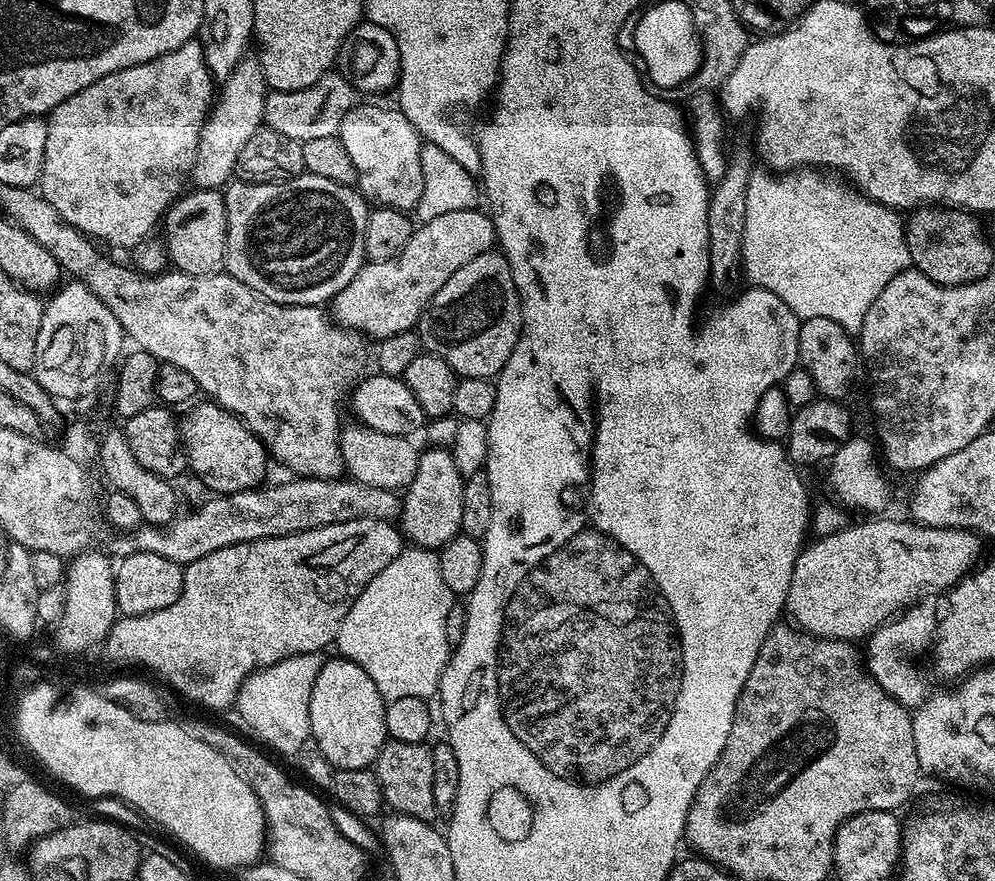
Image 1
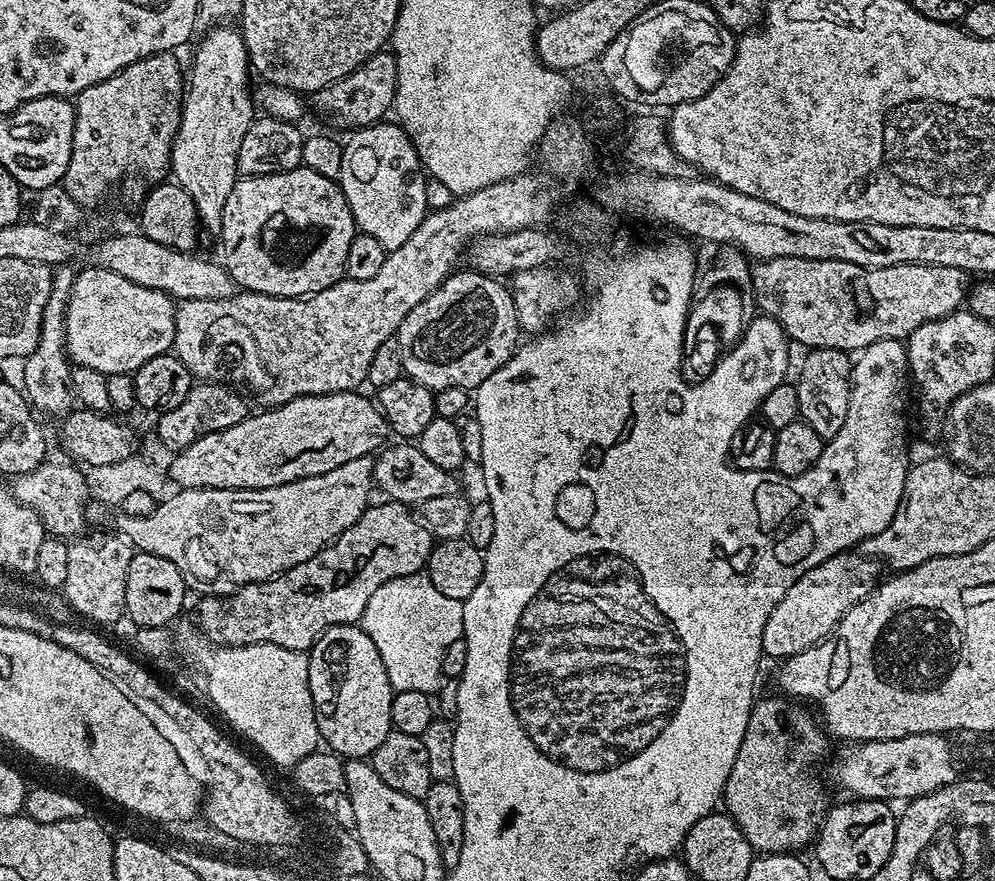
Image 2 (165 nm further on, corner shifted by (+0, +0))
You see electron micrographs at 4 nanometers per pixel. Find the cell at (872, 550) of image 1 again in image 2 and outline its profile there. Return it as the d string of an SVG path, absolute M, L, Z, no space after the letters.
M856 550L840 552L826 558L814 570L806 570L786 595L782 602L774 606L774 614L766 618L766 630L762 630L762 650L764 656L787 658L810 650L821 640L831 637L840 619L845 616L859 600L865 600L881 579L881 561L865 556Z

